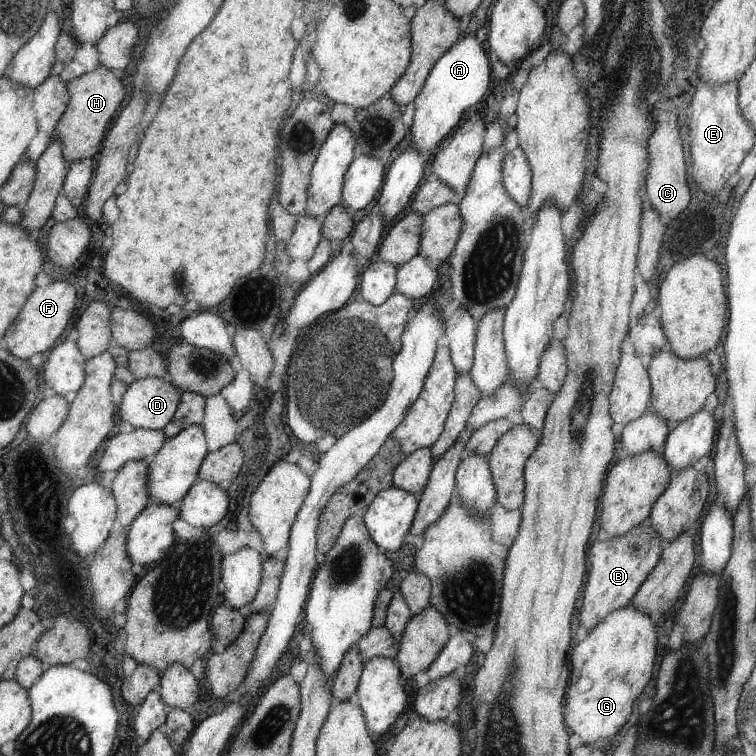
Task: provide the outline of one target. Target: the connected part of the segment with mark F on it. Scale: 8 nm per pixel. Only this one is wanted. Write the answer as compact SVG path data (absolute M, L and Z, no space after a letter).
M54 282L45 288L36 288L35 292L24 304L23 311L20 312L18 319L8 328L7 335L4 336L6 349L21 360L28 360L32 354L38 354L50 350L56 340L64 334L70 316L74 316L76 308L76 288L68 282Z

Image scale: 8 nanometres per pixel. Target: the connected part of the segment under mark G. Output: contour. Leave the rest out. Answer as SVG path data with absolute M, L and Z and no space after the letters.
M631 604L611 612L582 642L577 642L572 648L572 672L565 718L568 728L580 736L585 746L594 745L600 738L608 741L608 738L616 736L624 722L630 722L628 718L634 712L636 698L652 680L656 656L656 627L650 615L635 609Z

